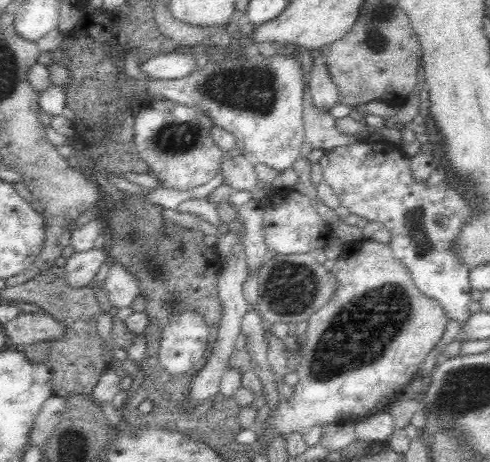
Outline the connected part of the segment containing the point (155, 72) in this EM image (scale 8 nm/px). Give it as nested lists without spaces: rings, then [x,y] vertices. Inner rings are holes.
[[[167,51],[147,61],[139,63],[141,72],[147,79],[172,80],[189,75],[196,69],[196,56],[181,52]]]

